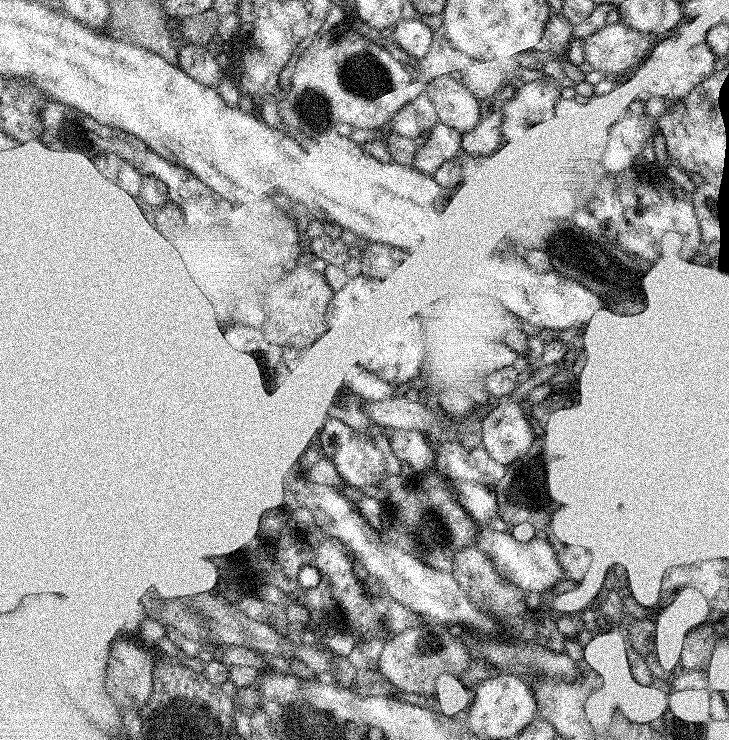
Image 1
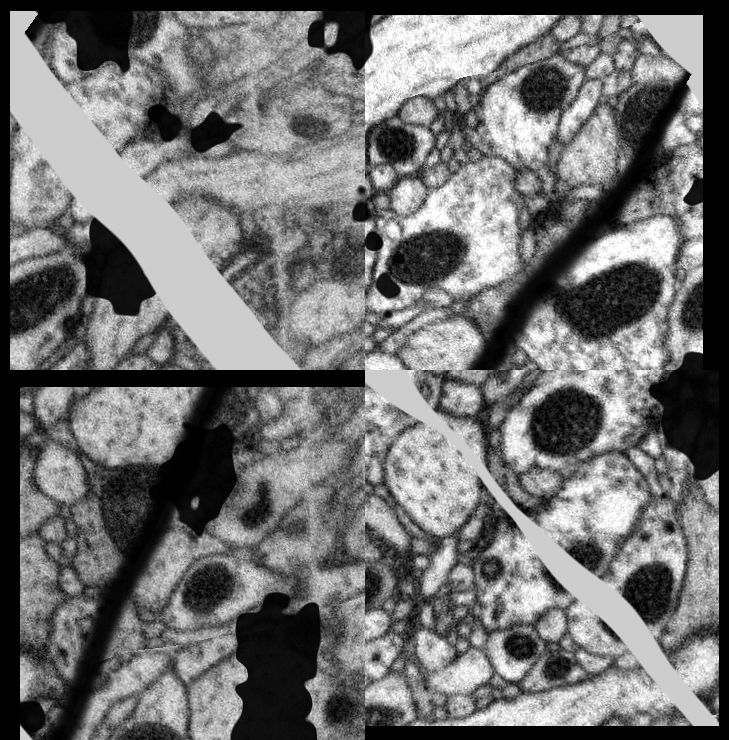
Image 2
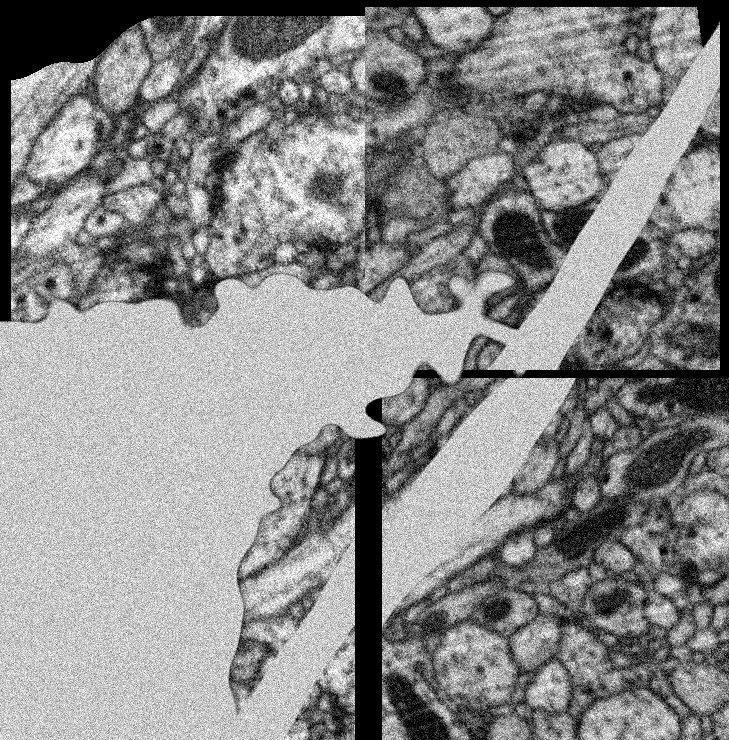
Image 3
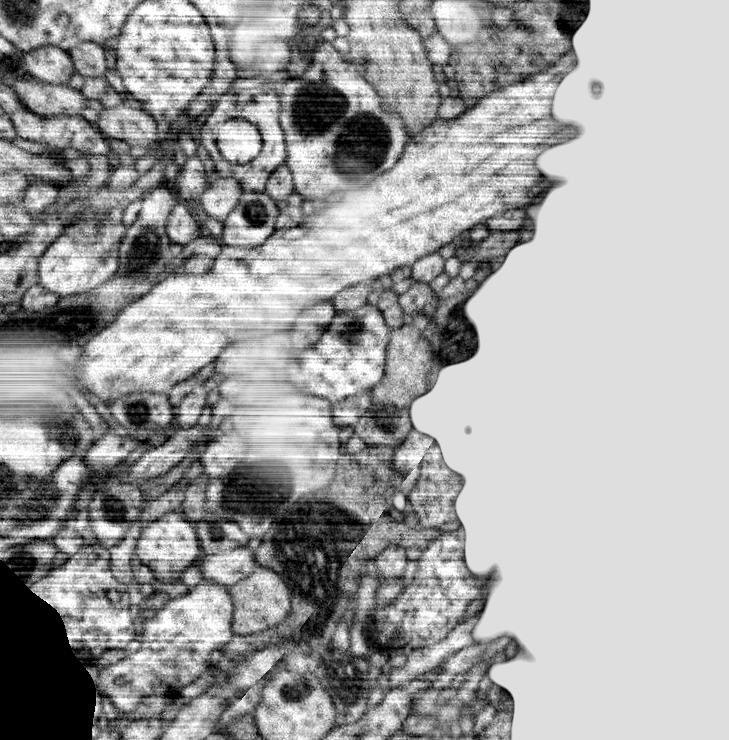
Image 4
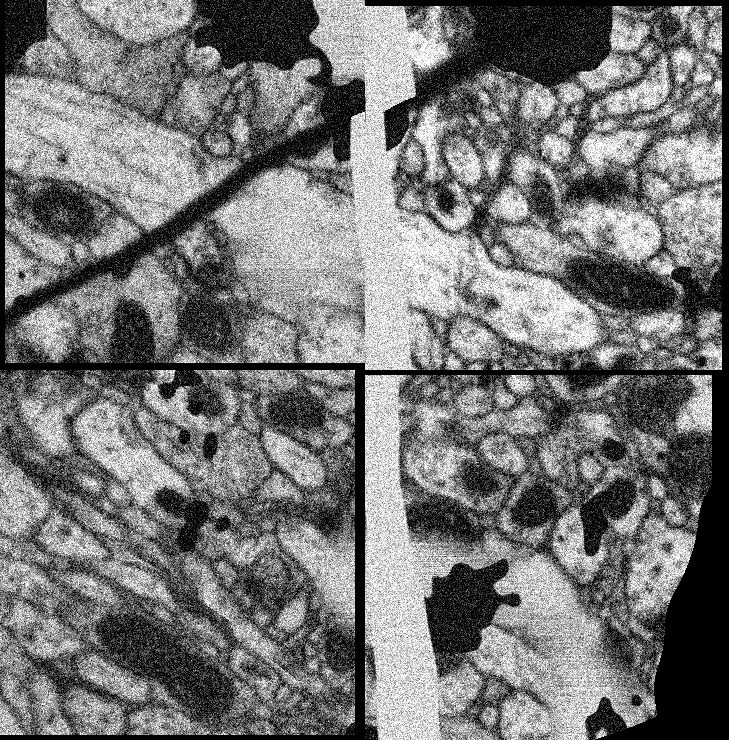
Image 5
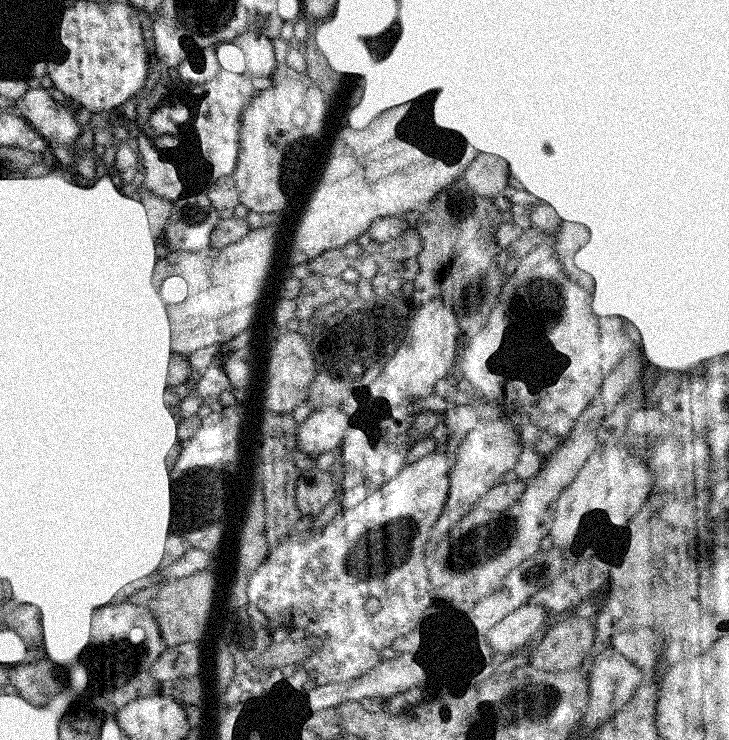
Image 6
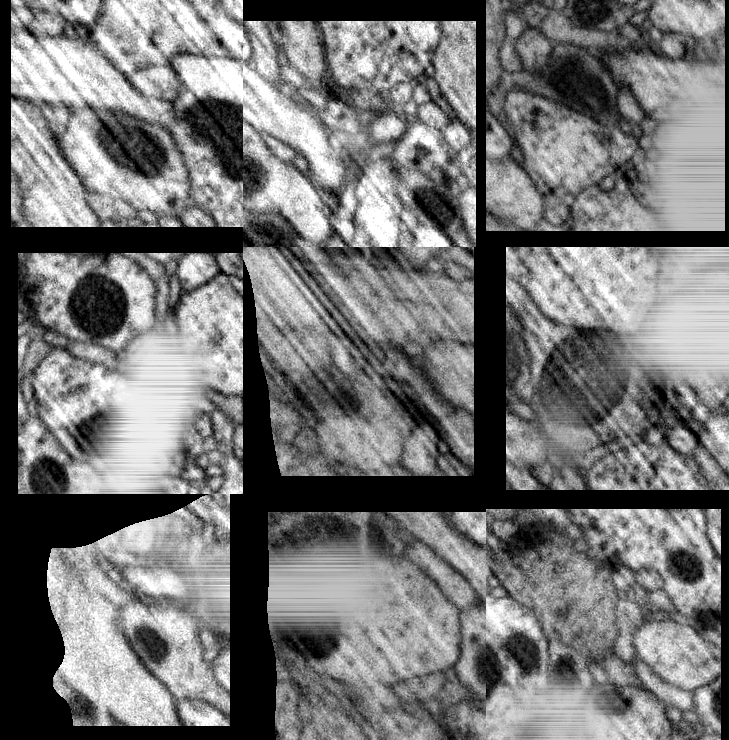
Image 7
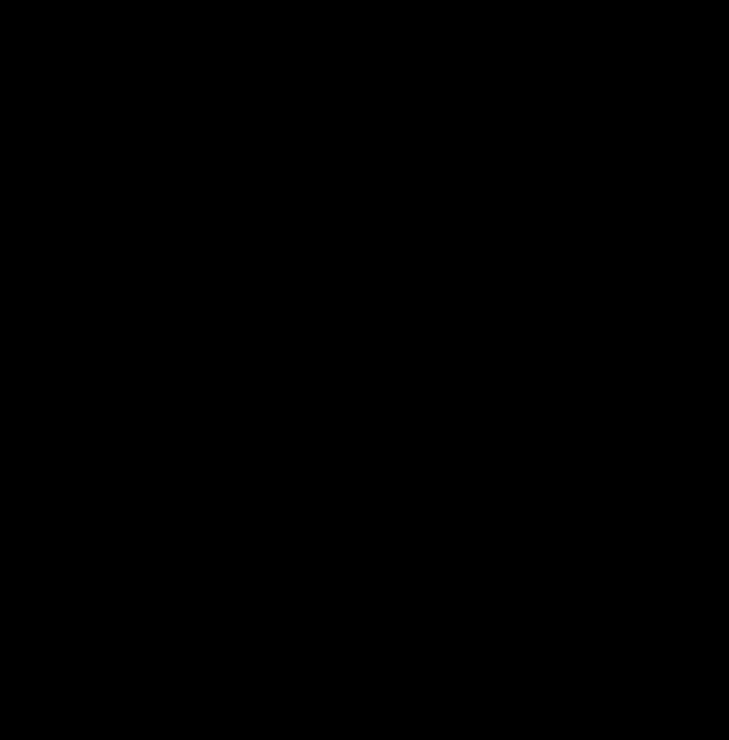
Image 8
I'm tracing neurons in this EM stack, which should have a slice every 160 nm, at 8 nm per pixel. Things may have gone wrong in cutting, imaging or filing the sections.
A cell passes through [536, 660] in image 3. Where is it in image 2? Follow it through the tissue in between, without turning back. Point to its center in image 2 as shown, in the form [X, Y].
[470, 669]

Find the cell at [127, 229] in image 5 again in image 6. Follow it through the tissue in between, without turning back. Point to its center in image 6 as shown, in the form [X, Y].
[486, 175]

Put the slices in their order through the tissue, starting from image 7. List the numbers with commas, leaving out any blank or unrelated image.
7, 2, 6, 4, 5, 1, 3

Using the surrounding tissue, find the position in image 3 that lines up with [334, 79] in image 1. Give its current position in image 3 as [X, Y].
[456, 666]

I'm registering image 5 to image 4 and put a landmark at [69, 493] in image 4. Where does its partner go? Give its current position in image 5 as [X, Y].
[668, 462]

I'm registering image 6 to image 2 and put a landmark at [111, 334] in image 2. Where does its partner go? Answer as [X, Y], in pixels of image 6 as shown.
[560, 583]

